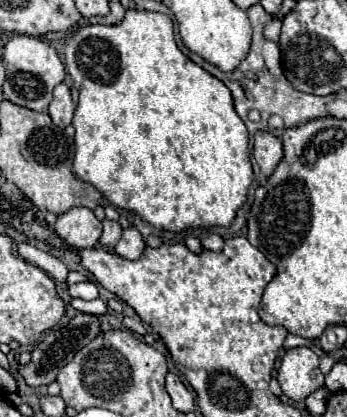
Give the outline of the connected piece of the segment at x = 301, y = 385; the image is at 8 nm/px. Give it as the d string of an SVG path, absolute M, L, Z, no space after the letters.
M311 348L287 350L277 370L281 390L291 400L305 400L315 390L323 388L317 354Z

